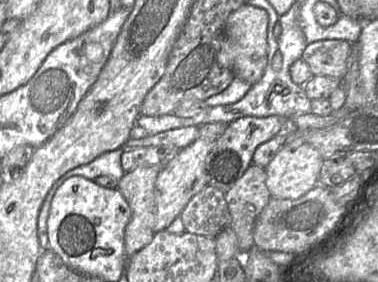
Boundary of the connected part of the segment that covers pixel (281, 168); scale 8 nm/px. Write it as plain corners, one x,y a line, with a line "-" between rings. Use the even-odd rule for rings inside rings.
288,142
266,167
266,186
272,198
295,200
319,184
323,159
308,143

